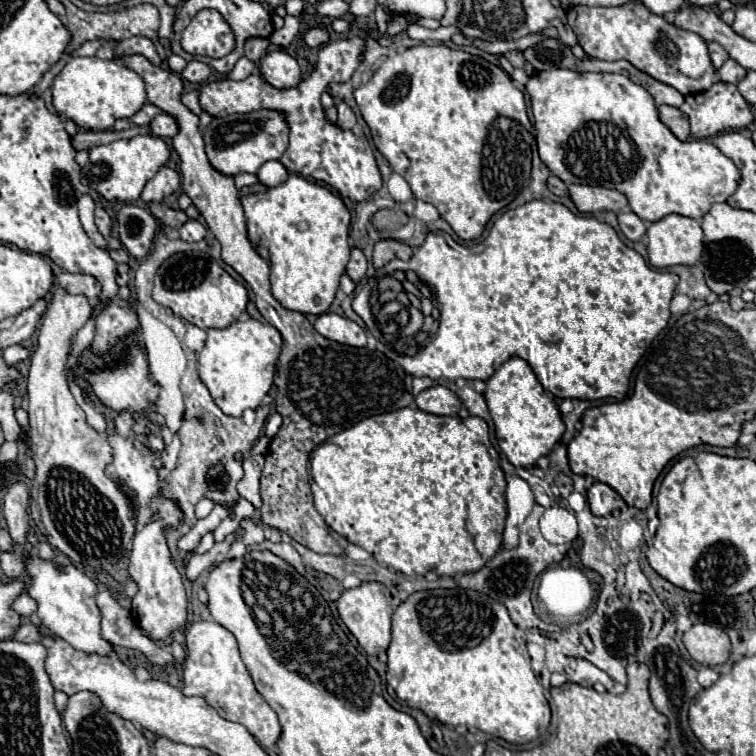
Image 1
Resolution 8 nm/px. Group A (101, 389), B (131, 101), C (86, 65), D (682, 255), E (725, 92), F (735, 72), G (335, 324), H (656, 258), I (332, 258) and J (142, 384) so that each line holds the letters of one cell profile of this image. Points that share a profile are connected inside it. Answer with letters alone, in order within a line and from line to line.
A J
B C
D H
E
F
G
I

